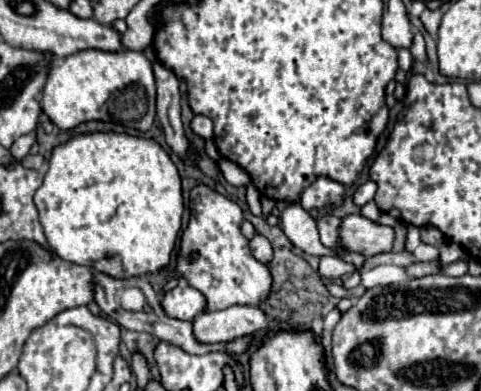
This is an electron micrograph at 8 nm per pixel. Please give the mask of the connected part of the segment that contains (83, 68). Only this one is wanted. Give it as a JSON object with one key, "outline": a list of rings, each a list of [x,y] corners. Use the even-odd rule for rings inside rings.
{"outline":[[[81,50],[65,56],[49,70],[43,86],[41,108],[61,130],[71,130],[87,120],[139,120],[139,126],[135,128],[147,132],[155,120],[153,62],[143,52],[133,50]]]}

